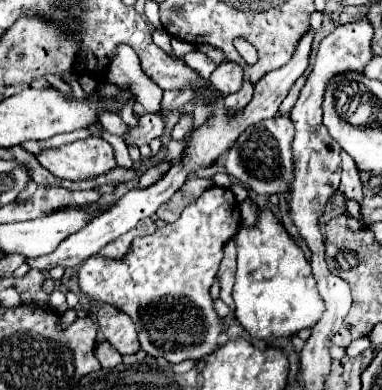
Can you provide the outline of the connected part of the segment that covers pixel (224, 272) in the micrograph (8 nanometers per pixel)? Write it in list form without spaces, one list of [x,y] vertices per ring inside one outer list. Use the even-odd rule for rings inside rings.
[[[227,242],[225,246],[225,258],[221,260],[219,266],[219,282],[221,282],[221,300],[233,308],[233,298],[231,298],[231,290],[235,284],[235,258],[237,258],[237,248],[235,242]]]

